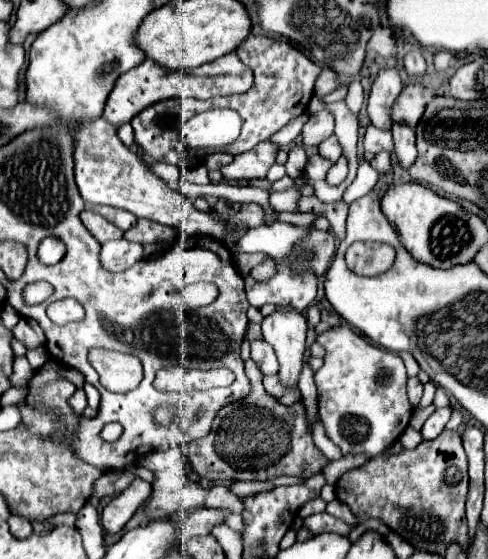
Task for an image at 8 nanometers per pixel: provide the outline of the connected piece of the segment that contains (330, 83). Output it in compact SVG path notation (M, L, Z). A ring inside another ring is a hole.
M322 69L322 73L318 75L316 83L314 83L314 97L322 99L324 95L332 93L336 89L336 75L330 69Z

